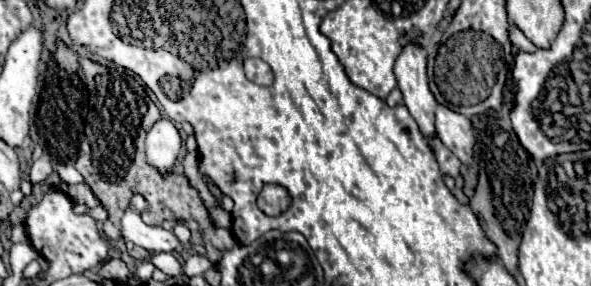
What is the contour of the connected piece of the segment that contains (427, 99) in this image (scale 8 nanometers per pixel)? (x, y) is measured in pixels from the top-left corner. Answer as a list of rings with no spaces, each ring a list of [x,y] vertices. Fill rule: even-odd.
[[[407,44],[395,62],[395,76],[403,92],[403,104],[419,124],[425,138],[435,134],[435,108],[437,100],[429,90],[427,80],[427,52],[417,44]]]

